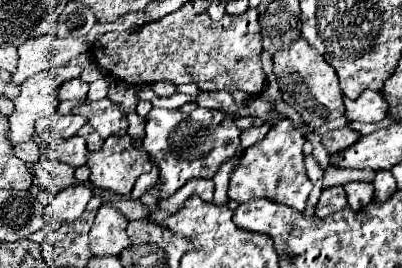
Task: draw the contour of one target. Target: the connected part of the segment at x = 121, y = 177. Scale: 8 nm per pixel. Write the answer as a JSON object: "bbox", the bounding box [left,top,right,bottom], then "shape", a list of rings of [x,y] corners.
{"bbox":[87,135,151,195],"shape":[[[129,135],[109,137],[103,147],[87,155],[87,167],[91,169],[89,181],[95,187],[109,189],[119,195],[129,195],[137,177],[151,171],[151,163],[145,151],[137,149]]]}

